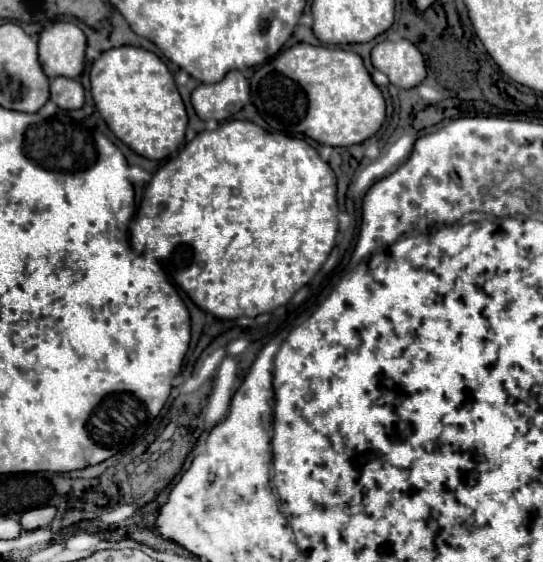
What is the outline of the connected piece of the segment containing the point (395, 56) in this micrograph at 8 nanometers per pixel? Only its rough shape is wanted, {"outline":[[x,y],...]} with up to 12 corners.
{"outline":[[410,40],[372,48],[372,66],[398,88],[426,78],[426,64]]}

